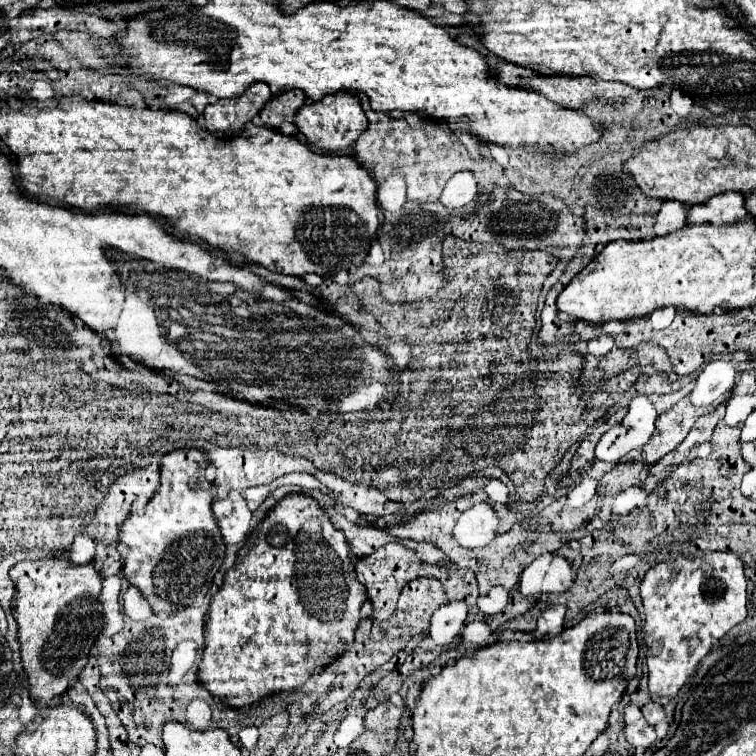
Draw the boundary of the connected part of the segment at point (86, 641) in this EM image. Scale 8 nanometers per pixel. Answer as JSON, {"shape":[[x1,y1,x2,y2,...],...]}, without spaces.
{"shape":[[63,557,21,561,9,571,9,575,15,583,13,617,19,623,21,661,29,677,29,689,33,693,33,699,37,707,43,709,53,701,53,697,63,695,71,687,71,683,79,677,81,669,87,665,89,649,95,645,95,639,103,629,103,615,101,615,101,603,99,603,101,575,95,569,93,561,85,565,75,565]]}

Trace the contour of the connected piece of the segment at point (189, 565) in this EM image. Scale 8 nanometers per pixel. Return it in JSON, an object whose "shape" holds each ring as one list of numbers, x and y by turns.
{"shape":[[171,449,161,457,161,485,153,499,147,503,143,515,129,515,121,525,119,541,125,543,131,551,125,557,123,571,131,585,135,585,143,597,151,603,157,615,175,613,191,605,199,595,205,595,213,583,215,573,225,559,225,543,217,529,217,521,211,511,213,503,213,485,205,479,205,469,209,461,207,455,199,449]]}

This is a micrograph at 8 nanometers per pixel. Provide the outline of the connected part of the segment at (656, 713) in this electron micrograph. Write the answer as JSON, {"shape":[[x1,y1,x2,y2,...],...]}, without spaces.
{"shape":[[649,701,643,709,643,717,647,719,647,723,649,725,657,725,657,723,661,723,661,721,665,721,665,711,663,711,663,707,659,705,659,703,653,703,653,701]]}

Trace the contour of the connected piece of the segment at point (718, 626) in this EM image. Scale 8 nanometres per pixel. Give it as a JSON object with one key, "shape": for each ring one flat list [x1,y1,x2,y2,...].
{"shape":[[709,551,701,557,669,557,663,563,647,571,641,583,641,599,645,607,643,635,647,643,645,663,649,677,649,693,657,697,673,699,687,679,695,673,701,659,711,651,715,641,719,641,731,627,747,617,747,593,745,593,745,573,743,563,737,553,731,551]]}

